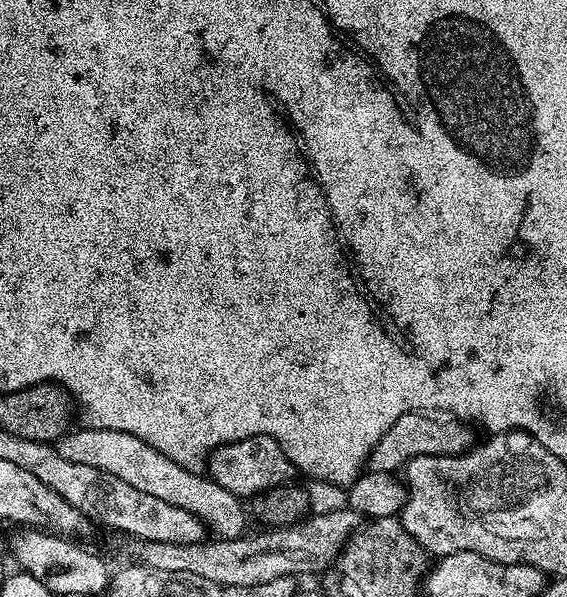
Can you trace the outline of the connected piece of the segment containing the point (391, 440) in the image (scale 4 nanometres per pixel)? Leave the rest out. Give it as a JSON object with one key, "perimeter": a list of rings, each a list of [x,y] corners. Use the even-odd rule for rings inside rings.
{"perimeter":[[[413,412],[398,416],[394,424],[374,444],[366,463],[367,469],[373,474],[391,474],[397,468],[403,467],[414,456],[454,456],[464,454],[474,445],[472,439],[473,427],[463,420],[448,420],[439,422],[439,417],[429,416],[424,412]],[[397,466],[397,468],[395,467]]]}

